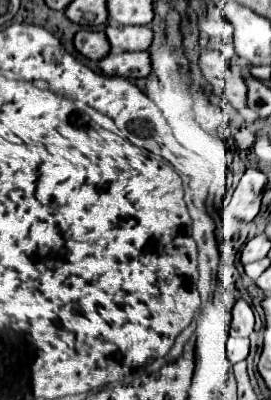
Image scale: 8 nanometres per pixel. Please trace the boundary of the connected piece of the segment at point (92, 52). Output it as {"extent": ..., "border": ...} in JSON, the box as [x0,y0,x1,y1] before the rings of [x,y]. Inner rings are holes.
{"extent":[74,30,110,60],"border":[[[92,30],[76,32],[74,48],[76,48],[76,52],[80,52],[82,56],[86,56],[90,60],[100,60],[110,52],[104,32],[92,32]]]}

